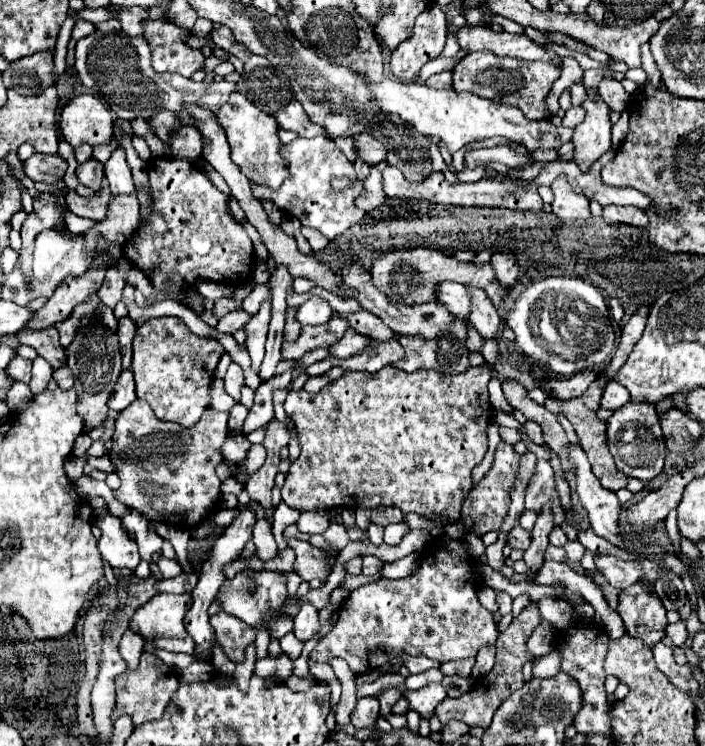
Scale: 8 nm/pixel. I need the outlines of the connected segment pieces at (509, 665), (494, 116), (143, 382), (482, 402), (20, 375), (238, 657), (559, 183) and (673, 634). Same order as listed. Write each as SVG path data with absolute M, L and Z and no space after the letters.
M533 601L519 617L513 619L511 627L507 627L503 633L499 633L499 639L495 643L497 647L497 661L495 661L495 667L491 669L489 675L485 675L477 685L473 685L473 689L463 695L463 697L457 697L457 699L451 699L447 697L445 701L441 701L437 705L437 719L441 721L441 725L447 725L451 719L457 719L457 721L463 721L467 723L469 727L483 727L487 729L491 719L493 719L493 713L497 711L497 707L517 689L523 687L523 673L521 673L521 667L527 663L527 661L535 661L537 657L531 657L527 655L527 639L531 637L531 631L541 623L541 615L537 611L537 603Z
M385 77L381 83L371 83L369 87L375 93L375 105L379 105L383 113L397 113L419 133L443 139L451 153L459 151L461 147L473 141L485 141L491 137L505 137L513 143L523 145L527 151L559 149L563 143L571 141L573 135L571 129L551 125L549 119L529 121L517 107L491 99L481 99L471 93L457 93L453 89L439 91L419 83L399 83L393 77Z
M157 317L139 325L133 339L133 365L137 399L147 401L161 421L175 421L193 427L211 405L209 387L215 367L225 349L213 341L197 337L177 317Z
M491 363L479 365L479 367L469 367L469 371L461 375L441 375L435 371L415 371L415 373L405 373L401 369L393 367L383 367L377 373L361 373L361 371L347 371L343 377L331 381L325 385L319 393L307 393L305 389L301 391L289 391L287 401L285 401L285 411L293 417L297 431L299 431L299 443L301 443L301 455L293 461L285 485L281 487L281 497L283 501L297 511L313 511L313 509L333 509L333 507L345 507L345 509L355 509L355 503L365 509L373 507L399 507L401 513L417 513L425 519L433 519L439 525L455 523L459 521L461 515L461 503L465 501L465 495L471 491L471 471L475 465L481 463L481 459L487 453L487 427L493 421L495 409L489 403L489 393L487 385L491 377L495 375L495 369Z
M15 355L9 365L7 365L7 373L15 379L15 381L23 381L23 383L29 383L31 379L31 361Z
M219 611L211 617L211 625L215 629L217 643L221 645L223 653L233 663L245 661L245 649L255 641L255 627L249 627L247 623L241 623L241 619L227 615L225 611Z
M565 177L557 179L551 185L553 193L555 193L555 201L553 201L553 213L563 219L563 221L585 221L591 217L589 213L589 199L585 199L585 195L577 195Z
M685 621L671 623L671 625L667 627L667 635L673 639L673 643L675 643L677 647L683 647L685 641L687 641L687 637L689 637L689 633L687 633L687 629L685 629Z

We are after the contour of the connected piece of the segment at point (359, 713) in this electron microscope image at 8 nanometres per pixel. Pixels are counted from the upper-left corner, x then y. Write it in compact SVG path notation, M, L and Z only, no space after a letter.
M363 697L357 701L355 711L351 713L351 723L361 729L361 727L373 727L379 719L379 703L377 697Z

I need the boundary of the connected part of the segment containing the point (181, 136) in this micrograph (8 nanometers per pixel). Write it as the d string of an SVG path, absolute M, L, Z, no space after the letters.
M181 127L171 143L169 143L171 155L177 159L187 159L187 161L197 161L201 157L201 133L195 127Z

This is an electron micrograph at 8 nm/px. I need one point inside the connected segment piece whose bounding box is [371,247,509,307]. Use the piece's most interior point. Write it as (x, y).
(409, 276)

